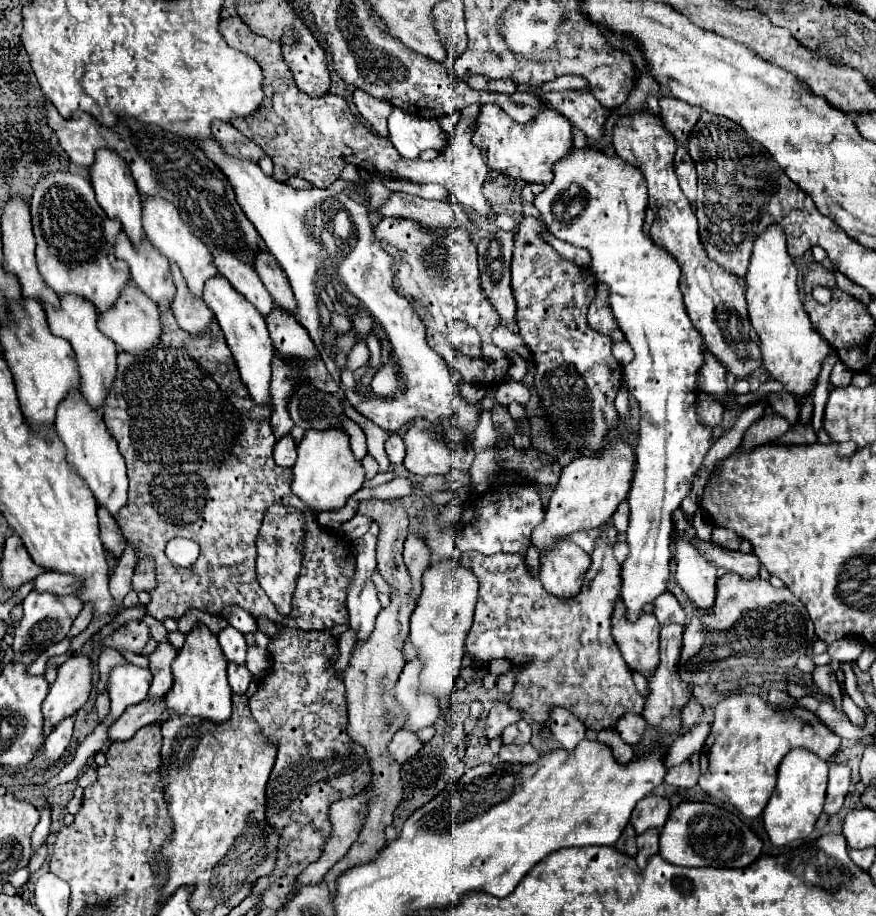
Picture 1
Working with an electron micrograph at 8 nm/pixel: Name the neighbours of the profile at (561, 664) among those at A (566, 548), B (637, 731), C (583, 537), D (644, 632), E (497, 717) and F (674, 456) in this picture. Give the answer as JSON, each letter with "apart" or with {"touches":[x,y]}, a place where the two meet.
{"A":{"touches":[570,596]},"B":{"touches":[624,714]},"C":{"touches":[594,540]},"D":{"touches":[615,639]},"E":{"touches":[513,707]},"F":{"touches":[621,579]}}

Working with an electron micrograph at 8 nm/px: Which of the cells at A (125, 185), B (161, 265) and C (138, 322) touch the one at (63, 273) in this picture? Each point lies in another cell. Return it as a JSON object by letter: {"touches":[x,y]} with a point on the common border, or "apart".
{"A":{"touches":[100,204]},"B":{"touches":[119,257]},"C":{"touches":[116,298]}}

